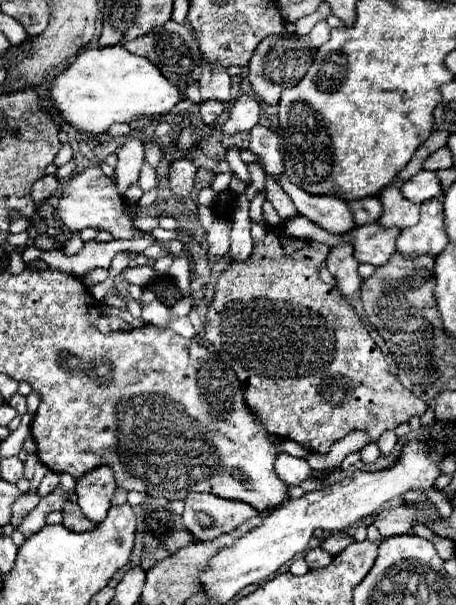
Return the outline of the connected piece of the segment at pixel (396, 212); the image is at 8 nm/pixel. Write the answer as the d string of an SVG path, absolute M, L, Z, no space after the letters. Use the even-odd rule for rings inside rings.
M385 187L379 193L379 199L383 203L383 215L377 223L383 223L385 227L407 229L419 221L419 205L407 201L397 187Z

